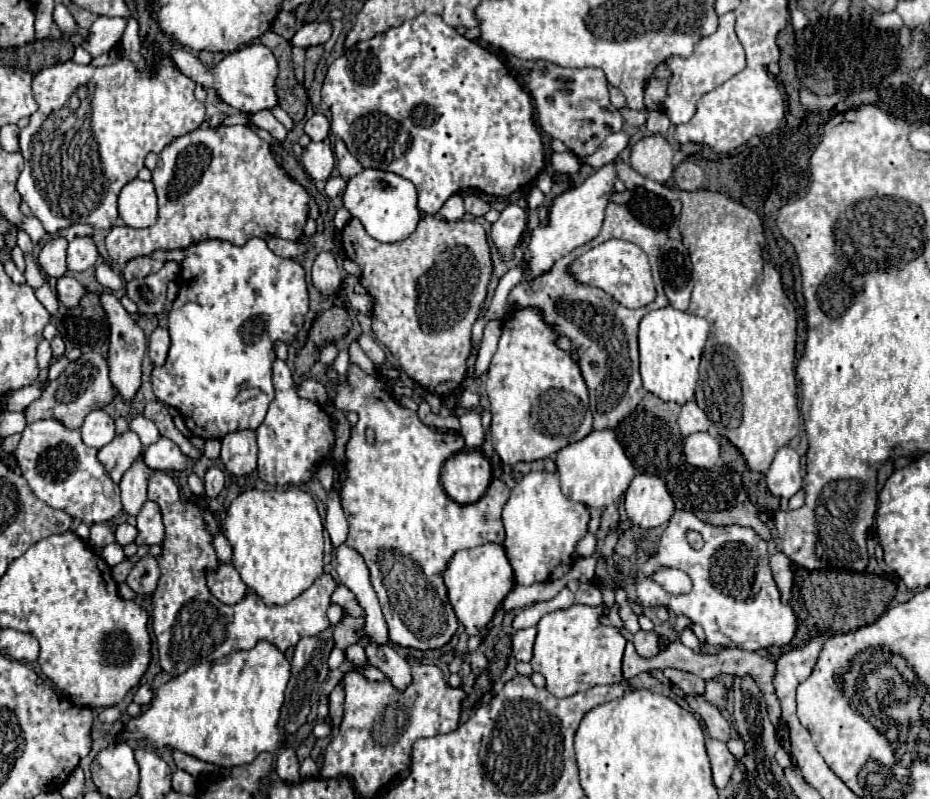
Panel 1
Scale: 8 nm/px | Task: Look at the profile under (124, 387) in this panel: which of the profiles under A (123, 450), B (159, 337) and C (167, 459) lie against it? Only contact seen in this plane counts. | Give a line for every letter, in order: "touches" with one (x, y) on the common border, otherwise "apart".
A: apart
B: touches (146, 347)
C: apart

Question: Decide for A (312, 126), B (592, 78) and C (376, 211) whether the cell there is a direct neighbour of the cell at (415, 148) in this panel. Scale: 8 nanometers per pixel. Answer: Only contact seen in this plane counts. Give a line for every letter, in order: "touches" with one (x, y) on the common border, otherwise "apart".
A: touches (329, 123)
B: touches (533, 105)
C: touches (405, 179)

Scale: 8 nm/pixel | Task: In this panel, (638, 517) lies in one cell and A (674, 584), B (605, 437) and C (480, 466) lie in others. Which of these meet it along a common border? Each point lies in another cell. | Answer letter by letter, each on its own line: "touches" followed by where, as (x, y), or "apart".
A: apart
B: touches (629, 484)
C: apart

